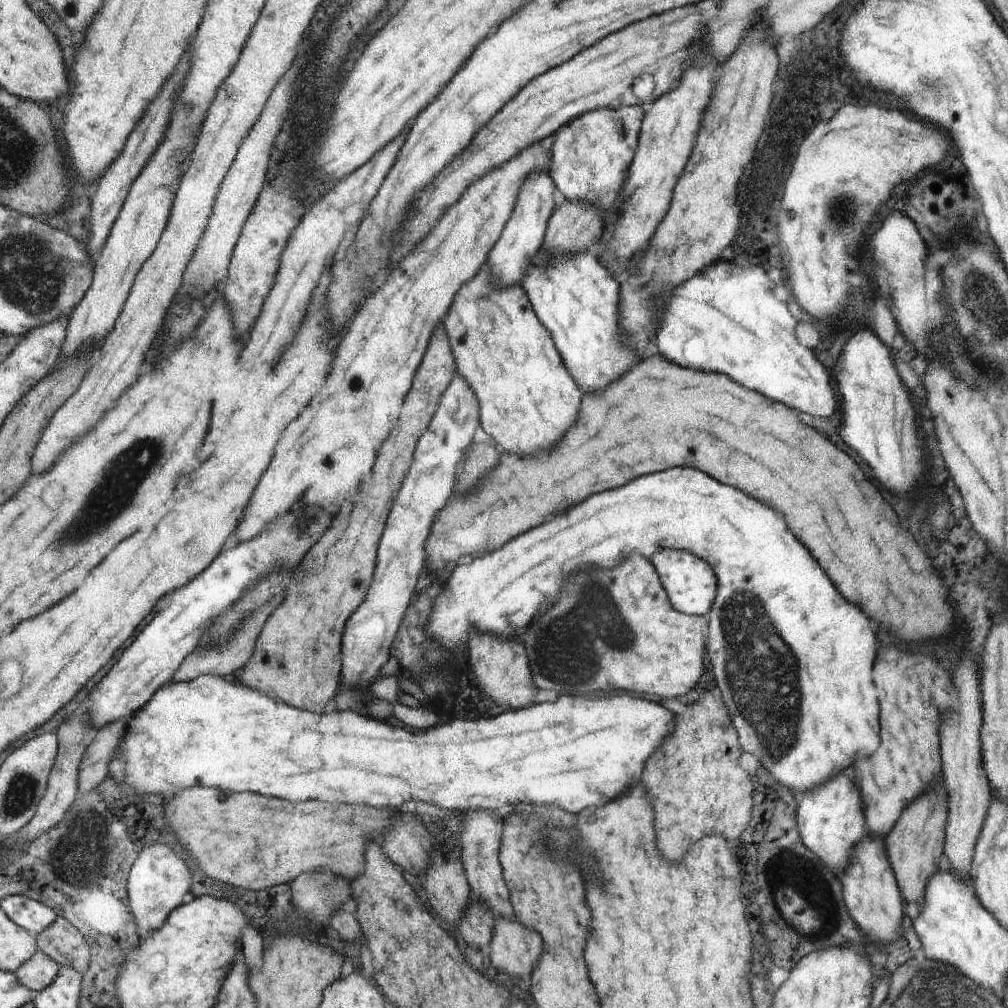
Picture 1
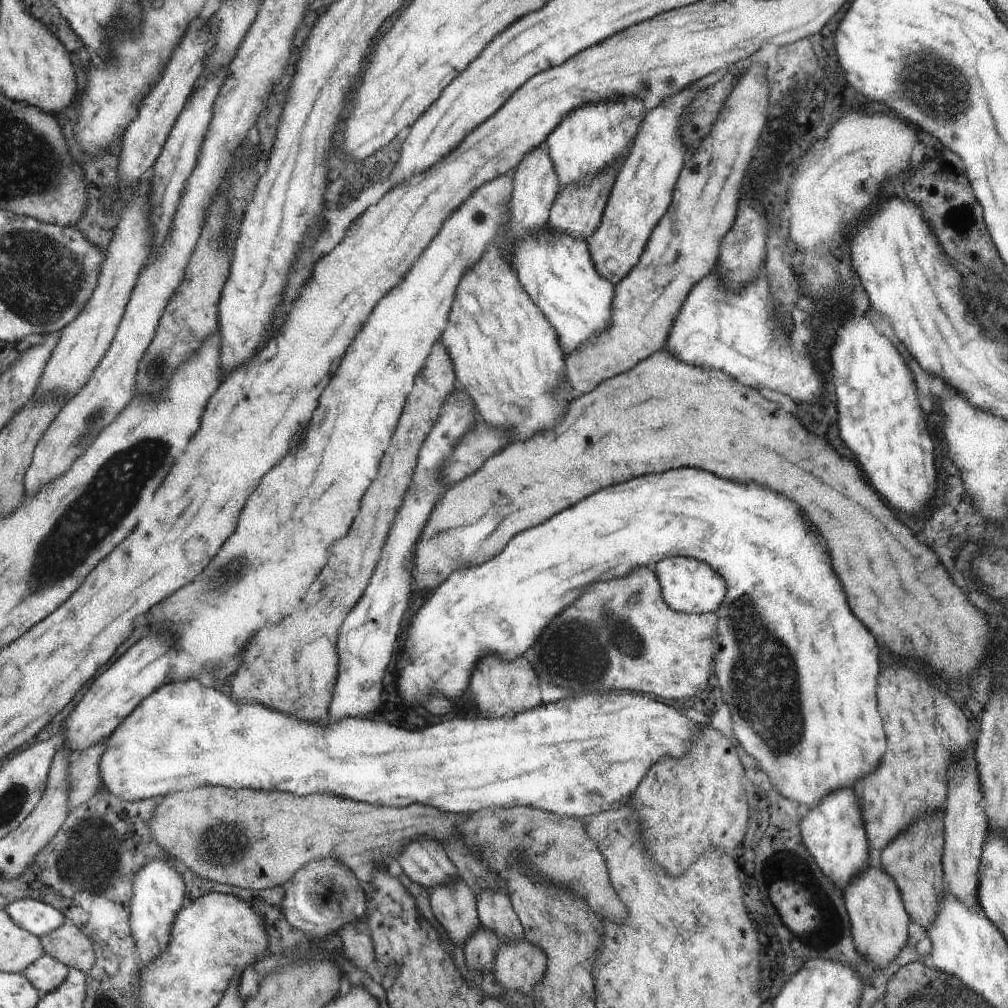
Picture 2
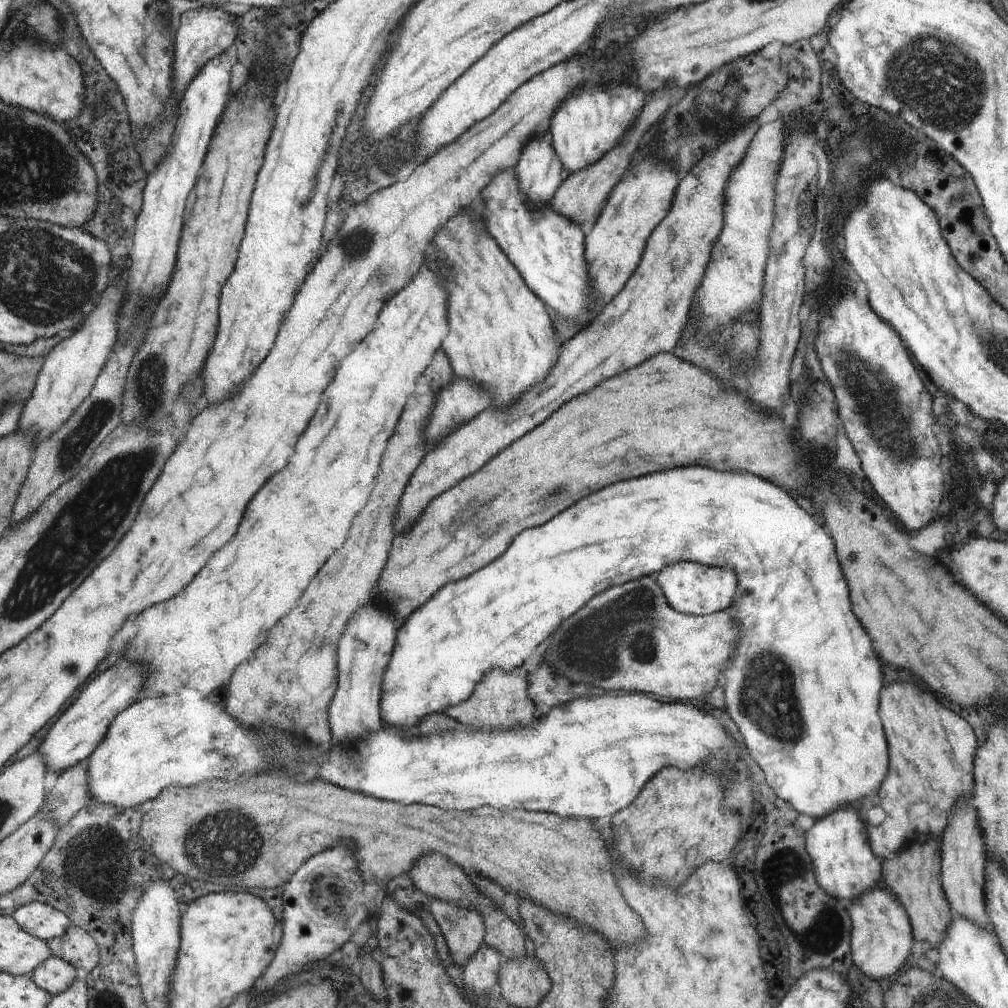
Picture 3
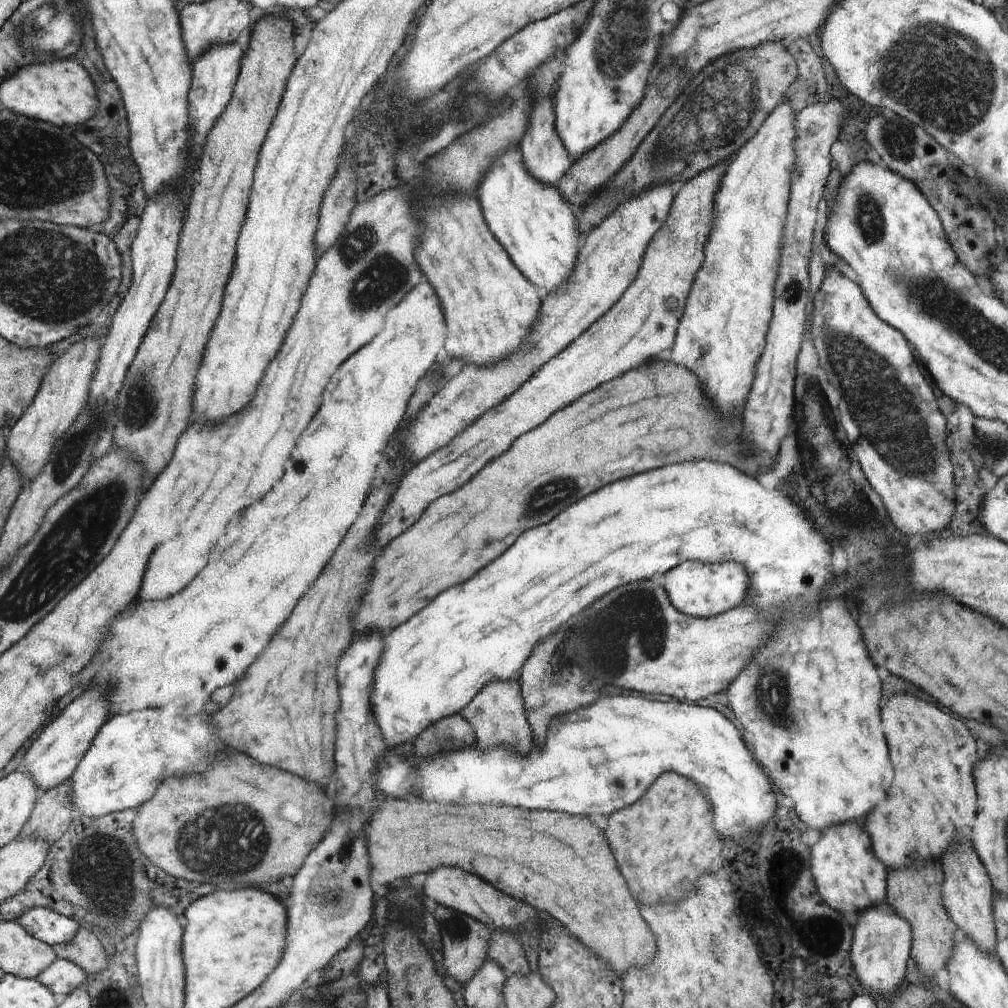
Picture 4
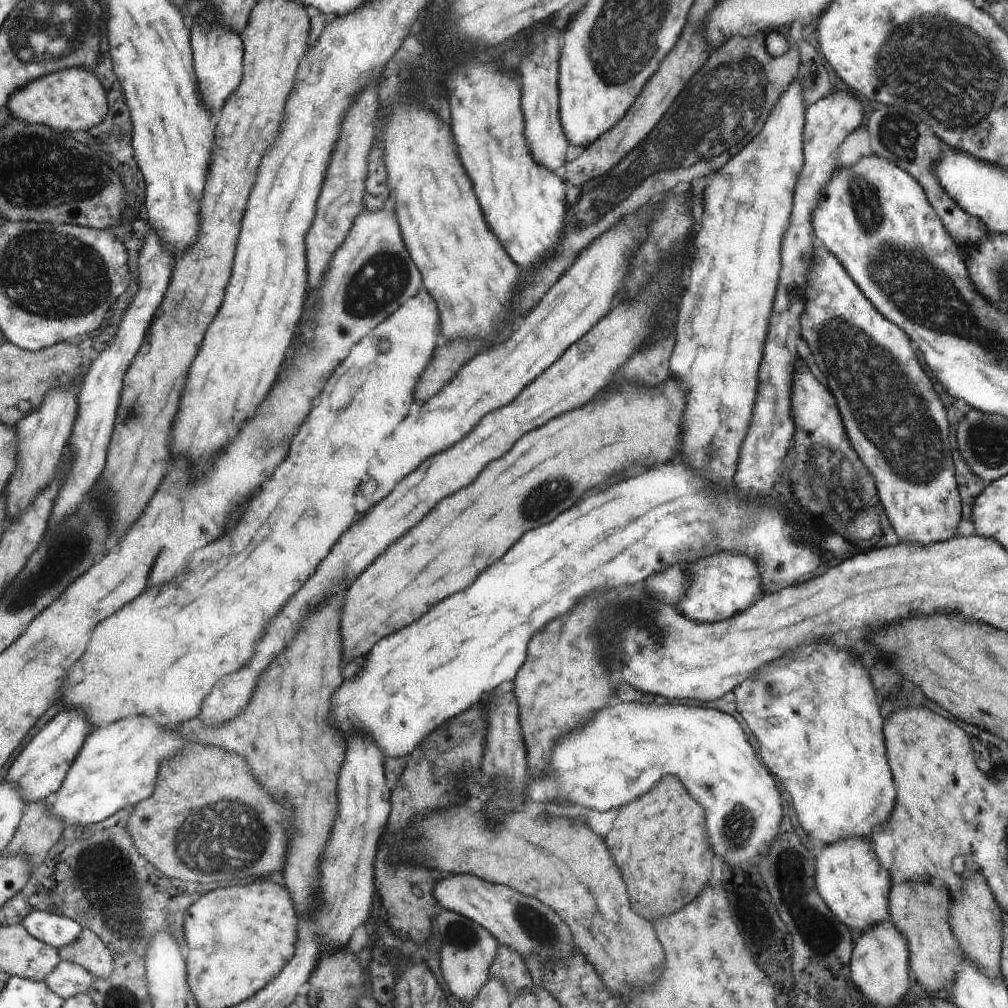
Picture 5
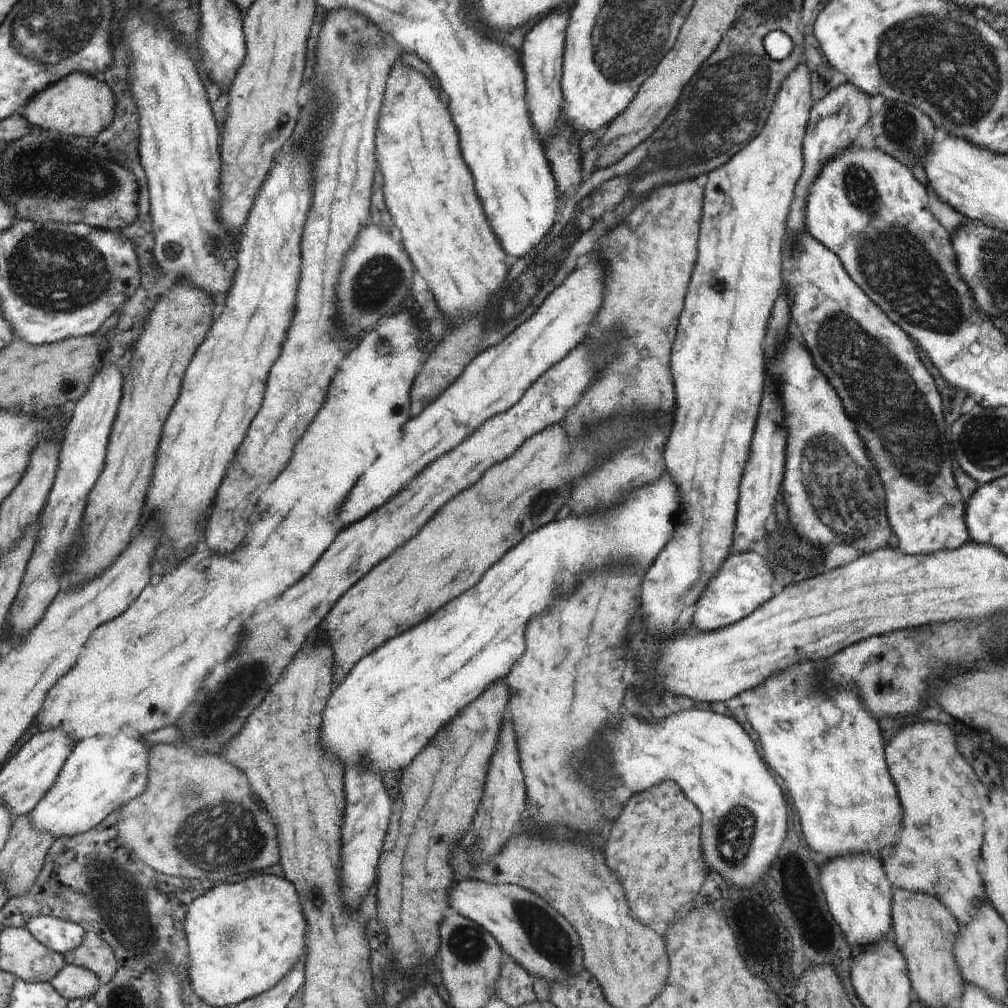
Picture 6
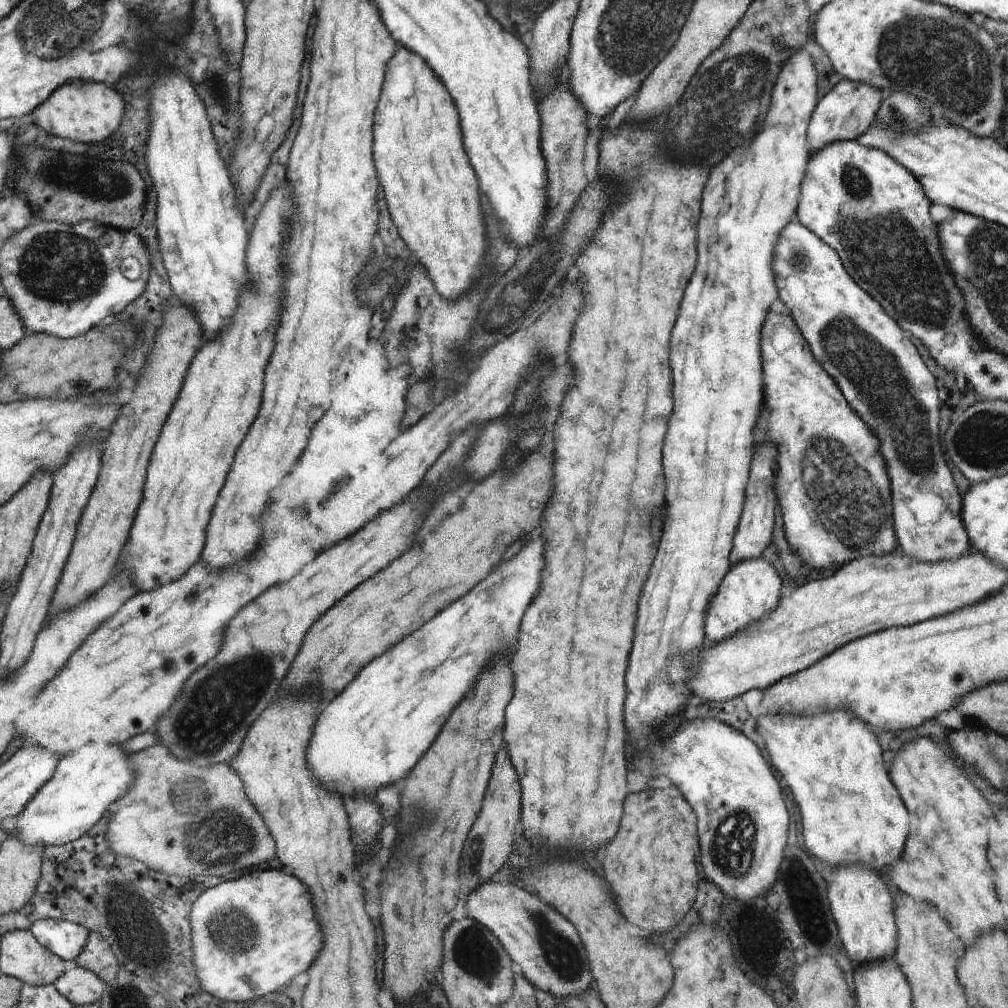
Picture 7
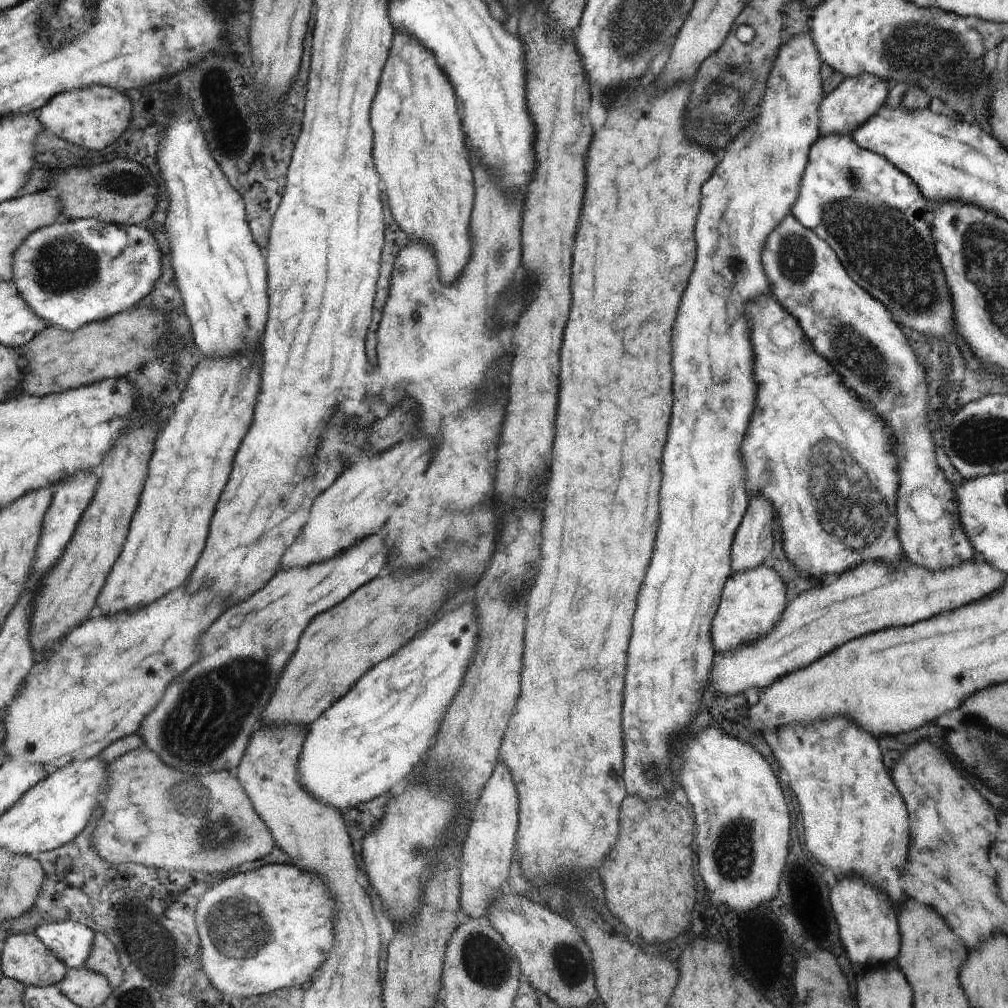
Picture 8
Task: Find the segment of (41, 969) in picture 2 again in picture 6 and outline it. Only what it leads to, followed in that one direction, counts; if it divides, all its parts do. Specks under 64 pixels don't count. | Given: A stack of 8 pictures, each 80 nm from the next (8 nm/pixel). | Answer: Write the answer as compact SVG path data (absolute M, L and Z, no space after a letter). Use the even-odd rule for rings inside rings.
M68 963L66 968L51 980L51 983L69 1001L95 998L102 980L97 972L86 967Z

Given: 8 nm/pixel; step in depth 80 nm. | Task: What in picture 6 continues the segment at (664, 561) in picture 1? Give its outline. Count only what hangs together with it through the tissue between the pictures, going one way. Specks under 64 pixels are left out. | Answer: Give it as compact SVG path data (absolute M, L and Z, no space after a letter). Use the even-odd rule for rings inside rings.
M731 550L729 558L721 566L721 571L711 580L709 587L706 587L697 602L697 611L694 611L694 628L709 633L726 628L752 615L758 607L775 595L770 588L772 580L774 580L772 570L760 554L754 554L754 551L734 553Z

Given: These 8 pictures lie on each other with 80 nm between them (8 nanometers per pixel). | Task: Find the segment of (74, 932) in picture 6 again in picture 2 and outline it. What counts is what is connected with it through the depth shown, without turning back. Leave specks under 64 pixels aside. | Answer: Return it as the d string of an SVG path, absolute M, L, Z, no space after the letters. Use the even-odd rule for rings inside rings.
M36 899L13 902L6 910L22 928L39 937L57 931L67 919L61 909Z

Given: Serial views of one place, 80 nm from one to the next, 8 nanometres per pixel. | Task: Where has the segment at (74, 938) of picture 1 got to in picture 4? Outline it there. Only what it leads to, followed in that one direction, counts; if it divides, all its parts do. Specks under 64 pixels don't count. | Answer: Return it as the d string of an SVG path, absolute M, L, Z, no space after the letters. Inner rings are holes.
M81 927L78 936L68 944L57 944L60 959L74 961L86 969L87 973L101 973L108 968L108 954L95 932Z

